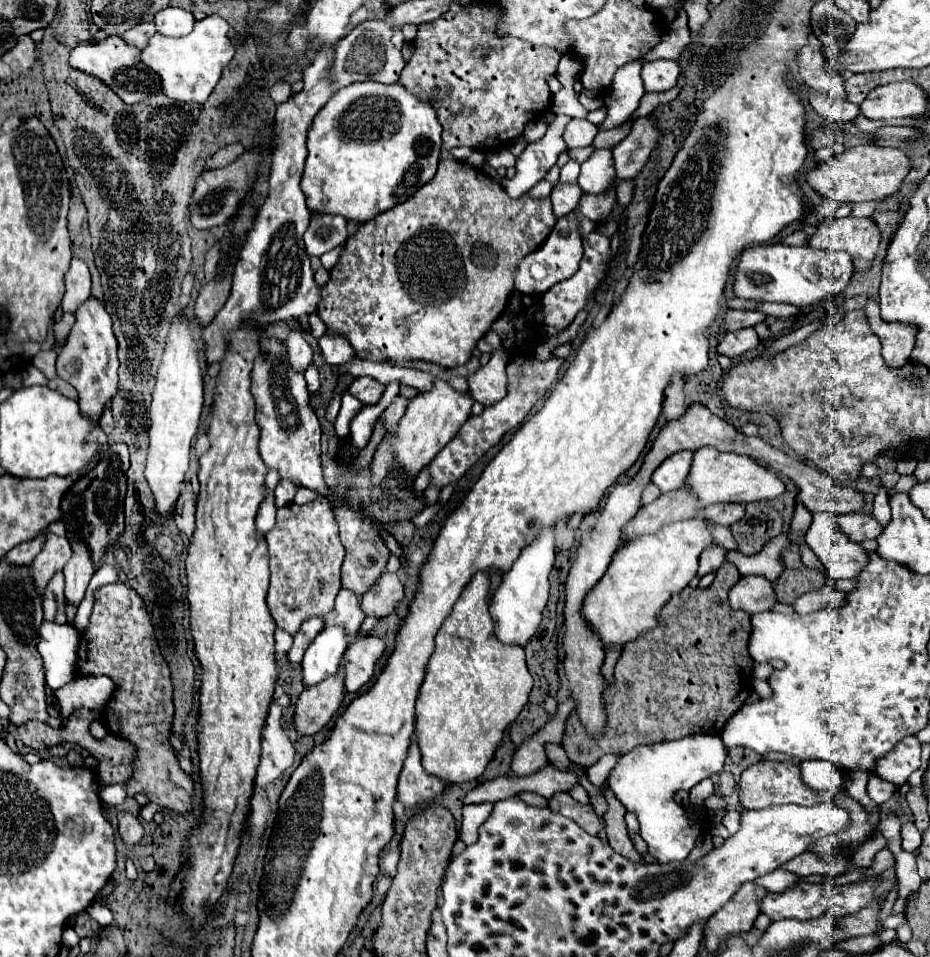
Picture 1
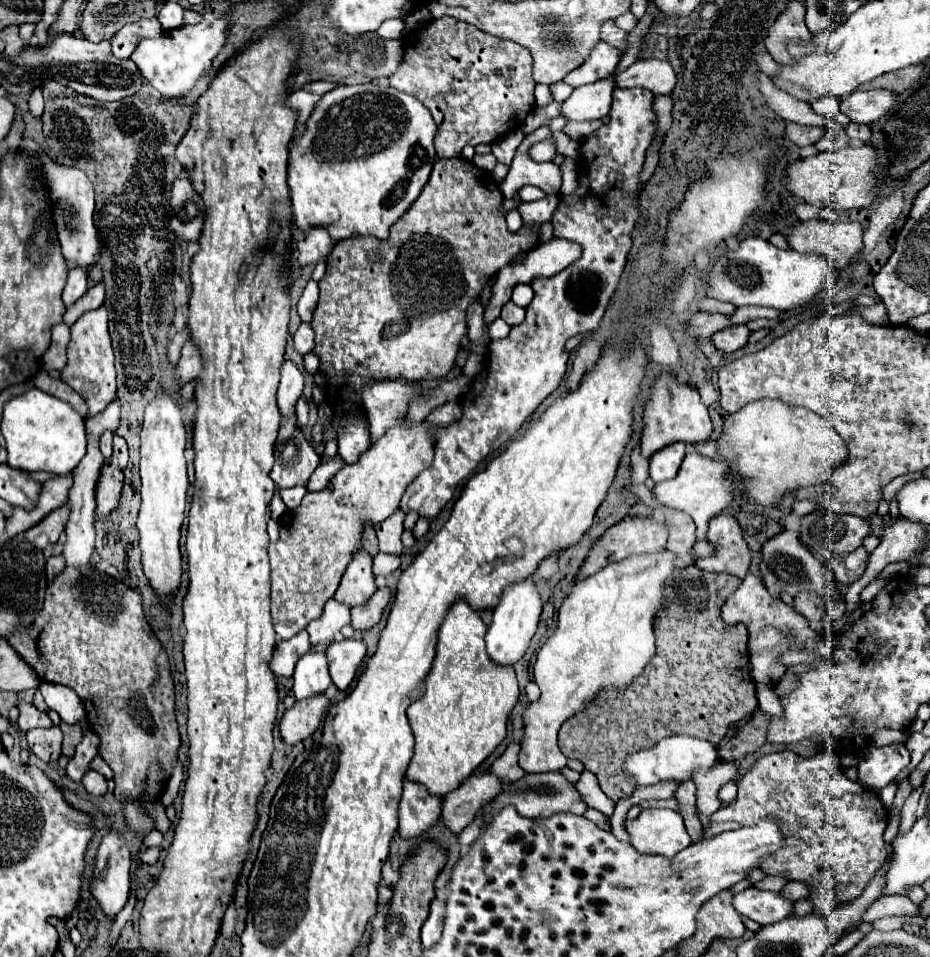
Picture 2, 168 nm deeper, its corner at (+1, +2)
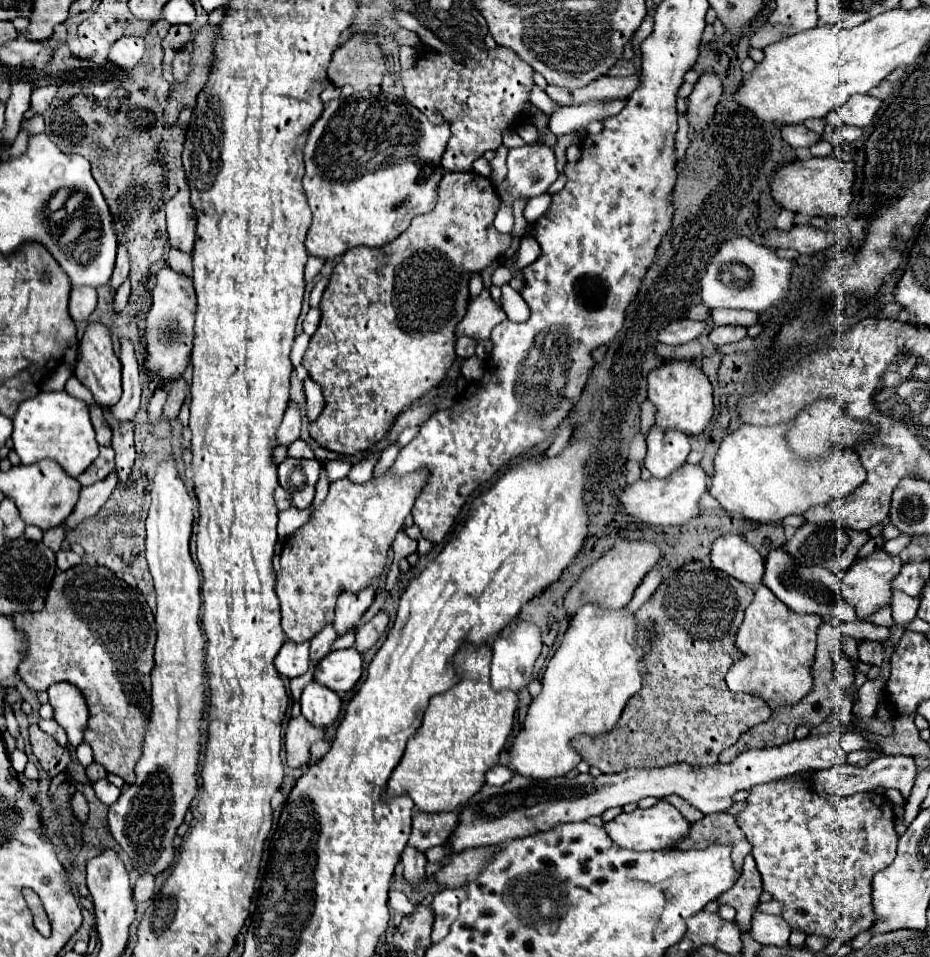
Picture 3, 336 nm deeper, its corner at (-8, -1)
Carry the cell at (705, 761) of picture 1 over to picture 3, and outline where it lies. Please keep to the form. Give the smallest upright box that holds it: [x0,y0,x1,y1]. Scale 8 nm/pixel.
[603,799,689,850]

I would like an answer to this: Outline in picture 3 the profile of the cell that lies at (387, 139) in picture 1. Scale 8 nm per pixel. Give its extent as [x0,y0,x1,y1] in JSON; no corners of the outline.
[303,92,449,260]

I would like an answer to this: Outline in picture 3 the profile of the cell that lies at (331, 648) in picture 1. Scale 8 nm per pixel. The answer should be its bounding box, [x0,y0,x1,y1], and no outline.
[301,680,341,728]

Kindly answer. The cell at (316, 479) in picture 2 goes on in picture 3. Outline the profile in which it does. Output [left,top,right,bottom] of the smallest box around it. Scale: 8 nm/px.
[277,505,313,540]

